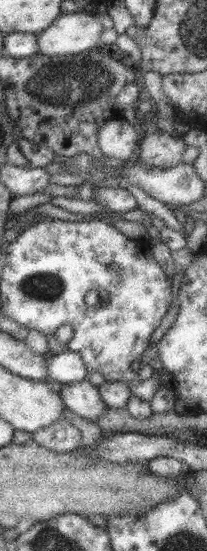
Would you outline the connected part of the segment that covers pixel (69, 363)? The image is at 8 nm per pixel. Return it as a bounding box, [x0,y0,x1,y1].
[46,351,86,384]

